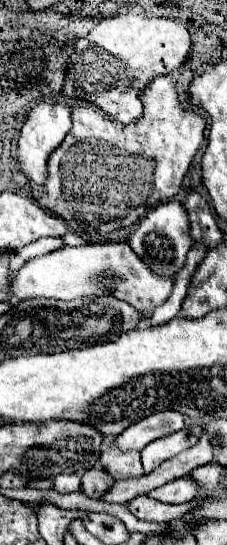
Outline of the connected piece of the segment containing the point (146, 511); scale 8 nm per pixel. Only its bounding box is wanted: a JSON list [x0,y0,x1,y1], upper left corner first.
[128,496,198,522]

